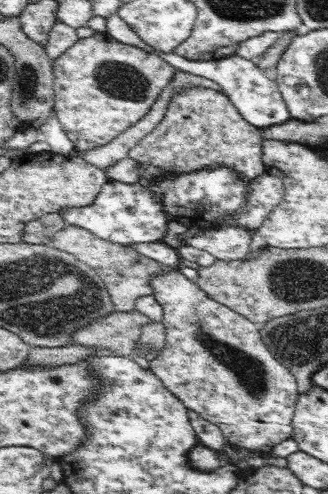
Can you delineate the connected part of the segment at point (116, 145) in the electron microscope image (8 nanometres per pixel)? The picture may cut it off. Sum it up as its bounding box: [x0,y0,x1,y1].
[77,71,226,171]

